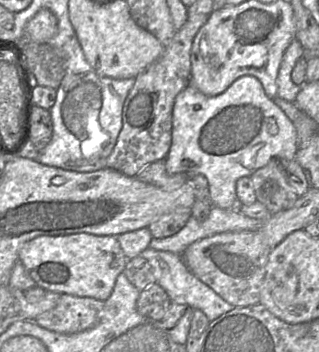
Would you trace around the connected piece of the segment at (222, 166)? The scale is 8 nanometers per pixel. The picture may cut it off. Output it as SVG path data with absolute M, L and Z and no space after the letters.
M242 76L217 96L206 96L191 85L176 96L172 112L172 144L165 164L169 174L187 173L188 179L195 174L204 175L208 181L213 207L238 209L237 180L251 177L272 160L290 162L296 159L298 149L297 133L291 120L266 95L257 78Z

